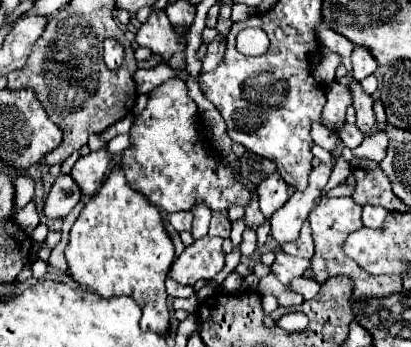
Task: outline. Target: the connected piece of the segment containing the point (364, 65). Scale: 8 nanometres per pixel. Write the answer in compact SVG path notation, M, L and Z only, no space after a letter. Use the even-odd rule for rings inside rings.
M356 45L352 51L352 65L354 65L352 73L356 81L362 81L366 75L374 73L378 67L378 63L374 61L374 55L368 49L360 49L360 45Z

